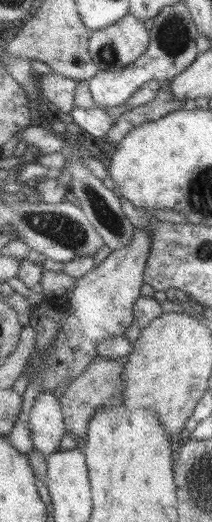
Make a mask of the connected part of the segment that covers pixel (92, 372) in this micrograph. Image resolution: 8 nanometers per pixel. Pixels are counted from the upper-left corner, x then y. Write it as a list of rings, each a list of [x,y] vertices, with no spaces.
[[[125,357],[117,358],[116,360],[93,358],[76,379],[71,379],[66,390],[58,398],[65,433],[69,432],[77,439],[77,448],[82,448],[83,446],[87,423],[91,419],[91,415],[95,413],[95,409],[99,409],[101,405],[119,403],[121,393],[120,377],[125,362]]]

